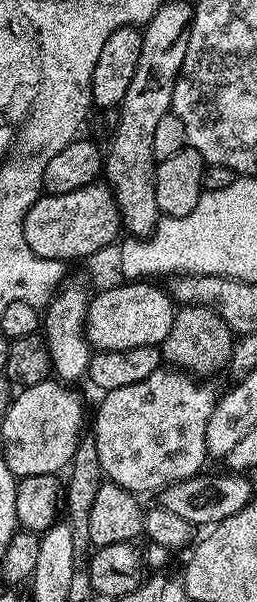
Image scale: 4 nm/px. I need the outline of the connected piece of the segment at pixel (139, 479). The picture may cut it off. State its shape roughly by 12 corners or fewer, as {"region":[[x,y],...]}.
{"region":[[161,365],[103,396],[100,470],[137,497],[201,474],[218,392]]}

